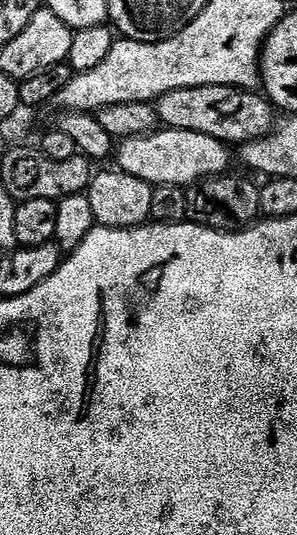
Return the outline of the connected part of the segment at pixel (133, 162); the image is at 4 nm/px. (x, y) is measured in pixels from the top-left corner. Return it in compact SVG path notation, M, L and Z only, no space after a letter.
M161 127L159 130L146 136L130 136L119 141L120 149L115 149L114 160L118 163L119 171L134 174L134 178L142 178L153 186L187 186L195 180L203 180L205 176L214 176L229 171L229 145L223 140L215 140L206 134L198 134L194 130L178 130L177 128Z

